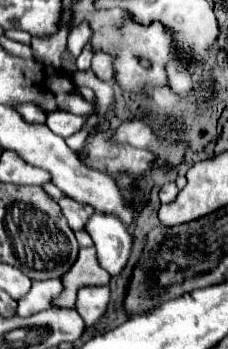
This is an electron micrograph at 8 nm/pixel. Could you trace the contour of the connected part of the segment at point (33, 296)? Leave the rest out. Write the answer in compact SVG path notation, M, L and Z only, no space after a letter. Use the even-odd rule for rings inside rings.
M59 277L47 279L47 281L33 281L31 291L23 299L19 299L17 315L19 317L29 317L37 311L51 309L53 299L59 297L61 291L63 291L63 281Z

